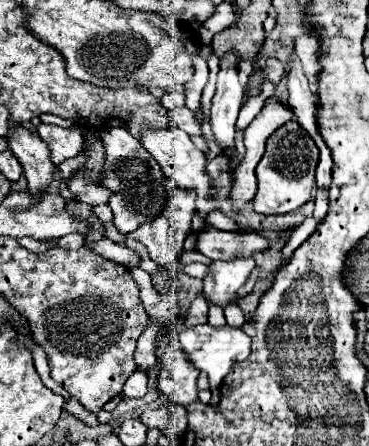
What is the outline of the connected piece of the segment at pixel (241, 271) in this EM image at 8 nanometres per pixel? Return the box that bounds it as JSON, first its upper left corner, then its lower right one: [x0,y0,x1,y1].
[204,258,254,306]

